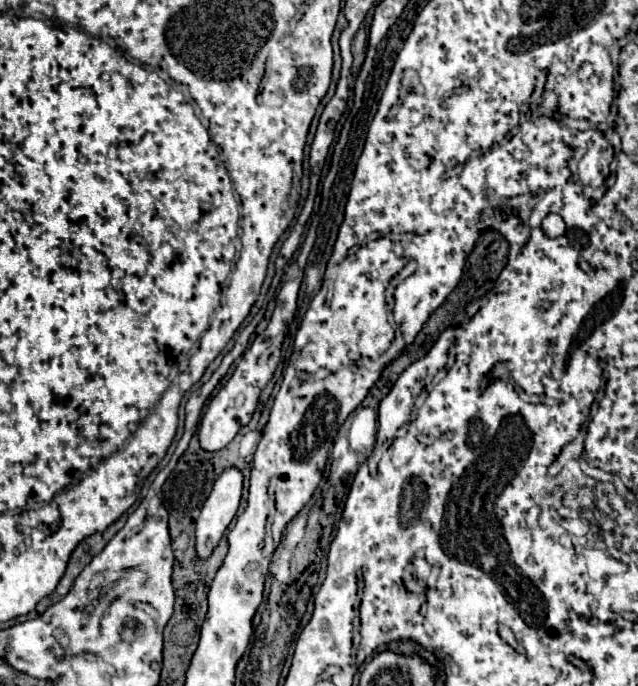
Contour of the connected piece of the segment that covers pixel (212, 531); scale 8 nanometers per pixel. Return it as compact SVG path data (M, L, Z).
M237 468L225 470L205 500L201 514L195 522L195 548L199 558L211 556L213 548L221 542L229 522L235 518L243 492L243 474Z

